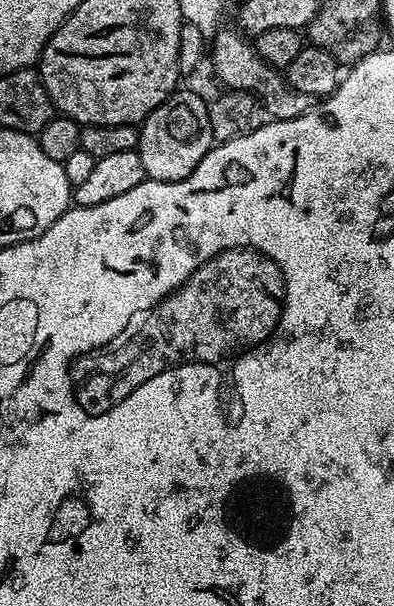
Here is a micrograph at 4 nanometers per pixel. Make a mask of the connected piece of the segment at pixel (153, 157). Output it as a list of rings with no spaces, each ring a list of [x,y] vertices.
[[[176,90],[148,118],[142,121],[138,133],[136,151],[140,154],[140,162],[144,162],[147,177],[160,182],[180,182],[200,166],[200,158],[208,154],[216,141],[209,122],[207,101],[201,100],[194,92]]]

